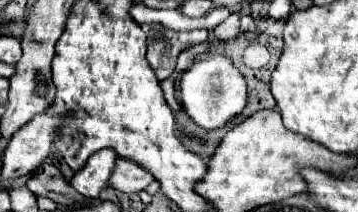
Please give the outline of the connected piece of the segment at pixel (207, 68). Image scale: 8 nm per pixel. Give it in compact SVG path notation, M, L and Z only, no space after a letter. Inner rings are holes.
M222 54L210 56L206 60L196 60L182 74L180 86L182 86L182 104L188 116L192 116L196 124L200 124L206 130L224 126L230 118L234 118L244 108L244 98L246 98L244 76Z

